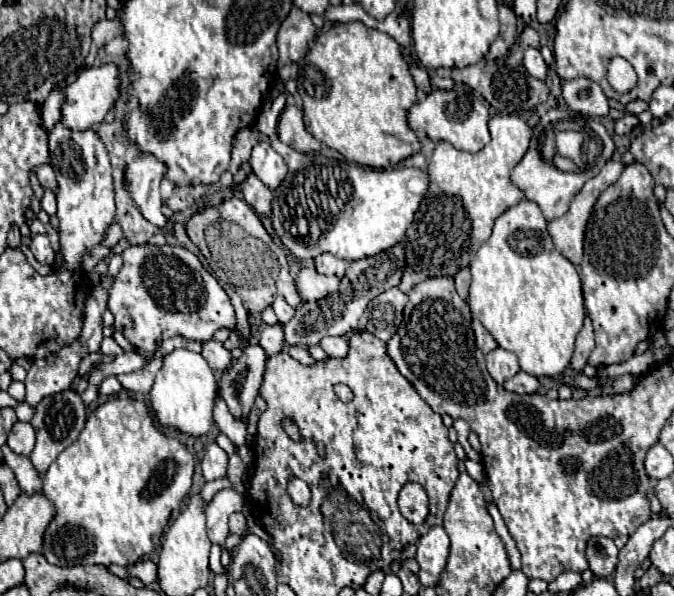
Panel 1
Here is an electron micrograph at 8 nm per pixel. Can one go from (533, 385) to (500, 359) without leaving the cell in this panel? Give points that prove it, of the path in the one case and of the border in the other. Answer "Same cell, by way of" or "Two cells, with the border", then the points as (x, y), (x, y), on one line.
Two cells, with the border (502, 388), (503, 384), (508, 379), (514, 377), (514, 375), (516, 375), (516, 373), (519, 373), (521, 370)

